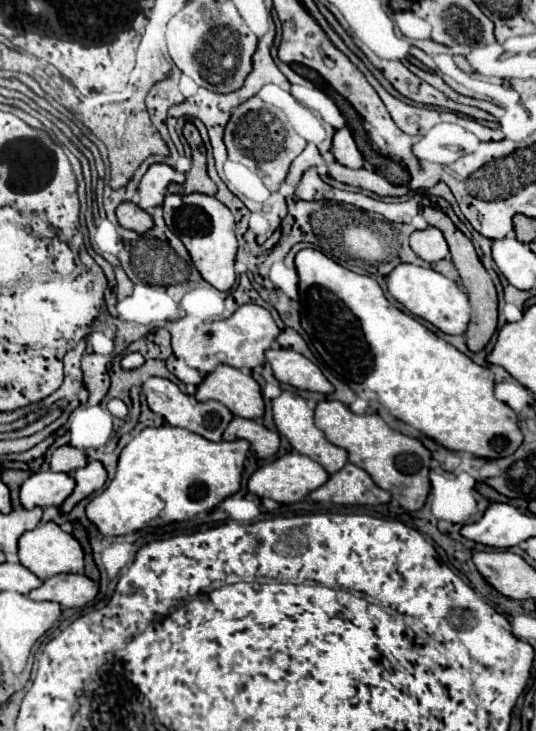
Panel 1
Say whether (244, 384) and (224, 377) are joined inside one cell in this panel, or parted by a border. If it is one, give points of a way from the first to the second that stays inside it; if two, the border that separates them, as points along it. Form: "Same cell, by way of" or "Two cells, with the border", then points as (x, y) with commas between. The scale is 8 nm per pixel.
Same cell, by way of (236, 377)

